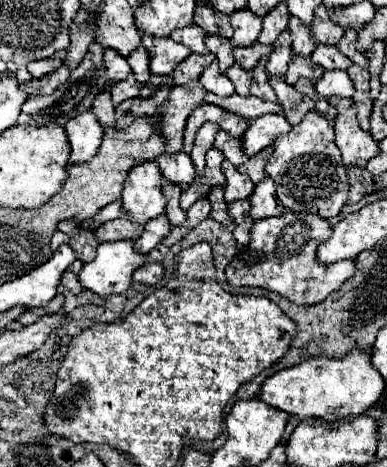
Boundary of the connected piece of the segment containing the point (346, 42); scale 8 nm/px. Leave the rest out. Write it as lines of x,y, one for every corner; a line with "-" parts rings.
346,30
346,34
342,36
338,48
340,48
340,52
342,52
346,58
350,58
354,64
358,64
358,66
362,66
362,68
368,66
366,54
360,54
360,52
356,50
356,32

